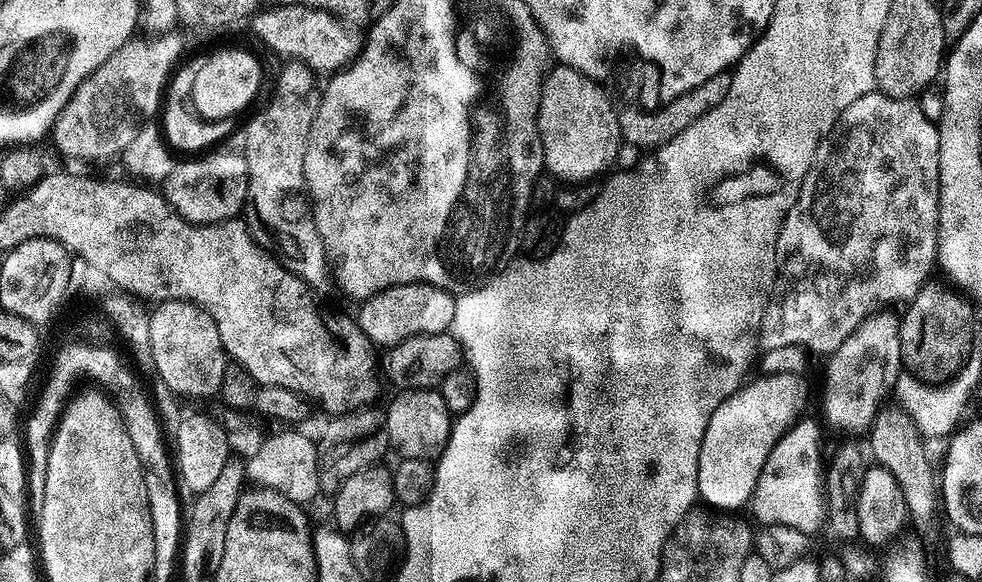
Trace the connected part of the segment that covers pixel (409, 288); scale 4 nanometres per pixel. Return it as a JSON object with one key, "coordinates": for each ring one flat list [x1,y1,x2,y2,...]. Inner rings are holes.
{"coordinates":[[403,284,382,290,359,305,358,323,373,345,387,350,411,336,449,331,454,322,456,296,429,284]]}

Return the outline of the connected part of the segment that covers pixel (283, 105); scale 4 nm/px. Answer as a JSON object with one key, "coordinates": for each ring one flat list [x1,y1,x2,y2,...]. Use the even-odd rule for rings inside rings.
{"coordinates":[[285,63,272,91,272,100,265,103,261,112,245,126,244,148,242,147,242,155,246,158,248,167,248,203,242,216,247,223,248,232,264,251,272,253,284,267,309,286,324,284,330,280,328,255,324,252,324,242,316,229,312,198,304,189,306,146,322,95,318,84,316,88,316,80,317,73,305,64]]}

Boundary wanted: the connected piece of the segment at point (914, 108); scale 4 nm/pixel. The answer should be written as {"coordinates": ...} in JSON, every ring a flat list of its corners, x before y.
{"coordinates":[[873,90,858,102,852,102,840,116,838,131,835,133,836,145,828,152,828,161,820,173,814,178,804,181,800,190,798,202,790,210,784,220,784,229,780,231,780,248,782,249,782,280,788,283,784,292,784,301,780,304,780,329,776,337,770,341,771,347,777,348,783,344,793,344,799,348,812,352,831,354,836,352,856,332,856,328,868,319,877,315,887,304,907,305,929,283,932,267,938,264,936,248,940,244,940,129,926,114,922,114,919,103,915,99,890,98,879,90]]}

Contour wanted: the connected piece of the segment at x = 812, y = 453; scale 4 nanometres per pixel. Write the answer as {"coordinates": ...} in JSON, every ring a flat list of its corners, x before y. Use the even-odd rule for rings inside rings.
{"coordinates":[[801,418,791,424,782,438,770,450,762,474,752,491,750,509,760,526,793,528,805,534,816,532,826,524,824,498,824,474,826,471,826,448,820,441,820,428,809,418]]}

